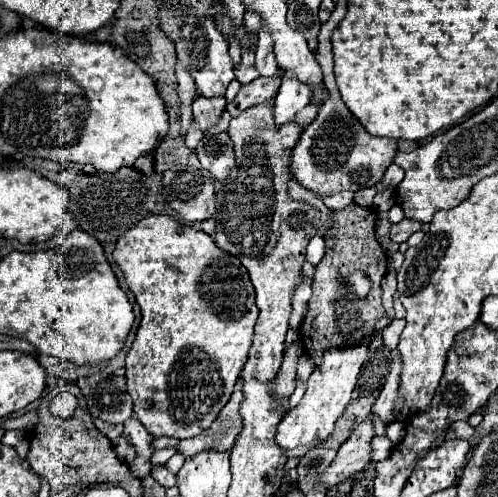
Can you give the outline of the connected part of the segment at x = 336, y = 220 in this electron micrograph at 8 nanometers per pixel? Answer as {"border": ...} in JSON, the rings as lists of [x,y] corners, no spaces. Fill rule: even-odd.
{"border":[[[350,203],[342,211],[332,211],[332,225],[326,229],[326,255],[316,267],[312,297],[308,301],[308,313],[300,325],[300,337],[304,341],[306,353],[314,359],[316,365],[322,363],[322,355],[330,347],[350,347],[370,335],[378,315],[384,313],[382,307],[382,289],[380,281],[386,275],[386,253],[374,235],[376,211],[374,207],[360,207]],[[354,271],[364,271],[372,283],[370,293],[360,299],[348,285],[348,277]]]}

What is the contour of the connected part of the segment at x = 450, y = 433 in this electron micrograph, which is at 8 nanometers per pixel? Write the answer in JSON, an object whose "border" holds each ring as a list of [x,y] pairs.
{"border":[[[458,421],[458,423],[452,423],[446,431],[446,439],[468,439],[470,435],[474,433],[474,427],[470,427],[466,421]]]}

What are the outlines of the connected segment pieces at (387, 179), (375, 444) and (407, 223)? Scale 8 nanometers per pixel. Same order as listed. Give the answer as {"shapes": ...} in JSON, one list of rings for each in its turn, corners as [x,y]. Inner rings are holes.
{"shapes":[[[[392,163],[392,165],[386,169],[382,181],[384,181],[388,187],[398,187],[398,183],[402,181],[402,177],[404,177],[404,169],[400,169],[396,163]]],[[[386,435],[375,436],[372,440],[372,448],[371,461],[376,464],[388,457],[394,448],[394,444]]],[[[402,219],[400,223],[392,225],[390,229],[390,239],[396,241],[396,243],[402,243],[402,241],[408,241],[408,237],[416,231],[420,231],[420,223],[418,221],[410,221],[410,219]]]]}

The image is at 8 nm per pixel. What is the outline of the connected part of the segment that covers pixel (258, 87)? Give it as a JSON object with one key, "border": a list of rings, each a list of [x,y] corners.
{"border":[[[278,69],[276,77],[260,76],[249,84],[242,85],[236,95],[236,101],[227,104],[226,109],[228,113],[232,117],[236,117],[242,109],[258,105],[262,101],[266,101],[266,99],[274,98],[280,87],[282,75],[284,75],[282,69]]]}

